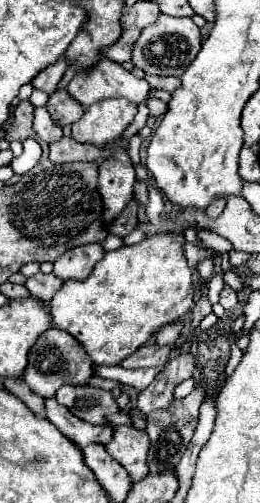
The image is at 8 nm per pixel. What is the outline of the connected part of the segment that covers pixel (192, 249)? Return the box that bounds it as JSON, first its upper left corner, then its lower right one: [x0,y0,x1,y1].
[184,242,211,270]

